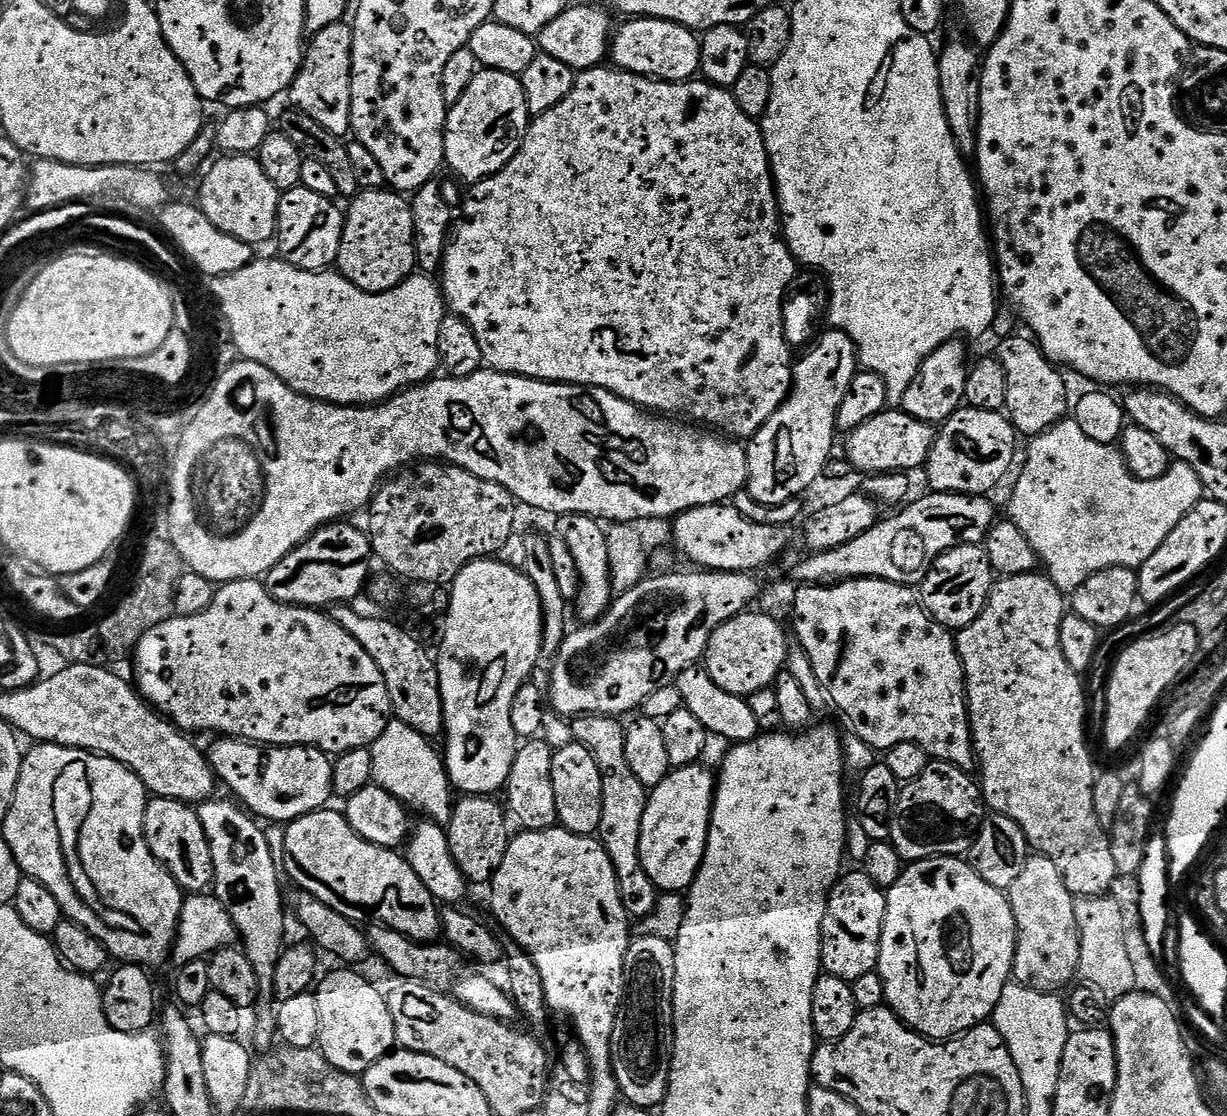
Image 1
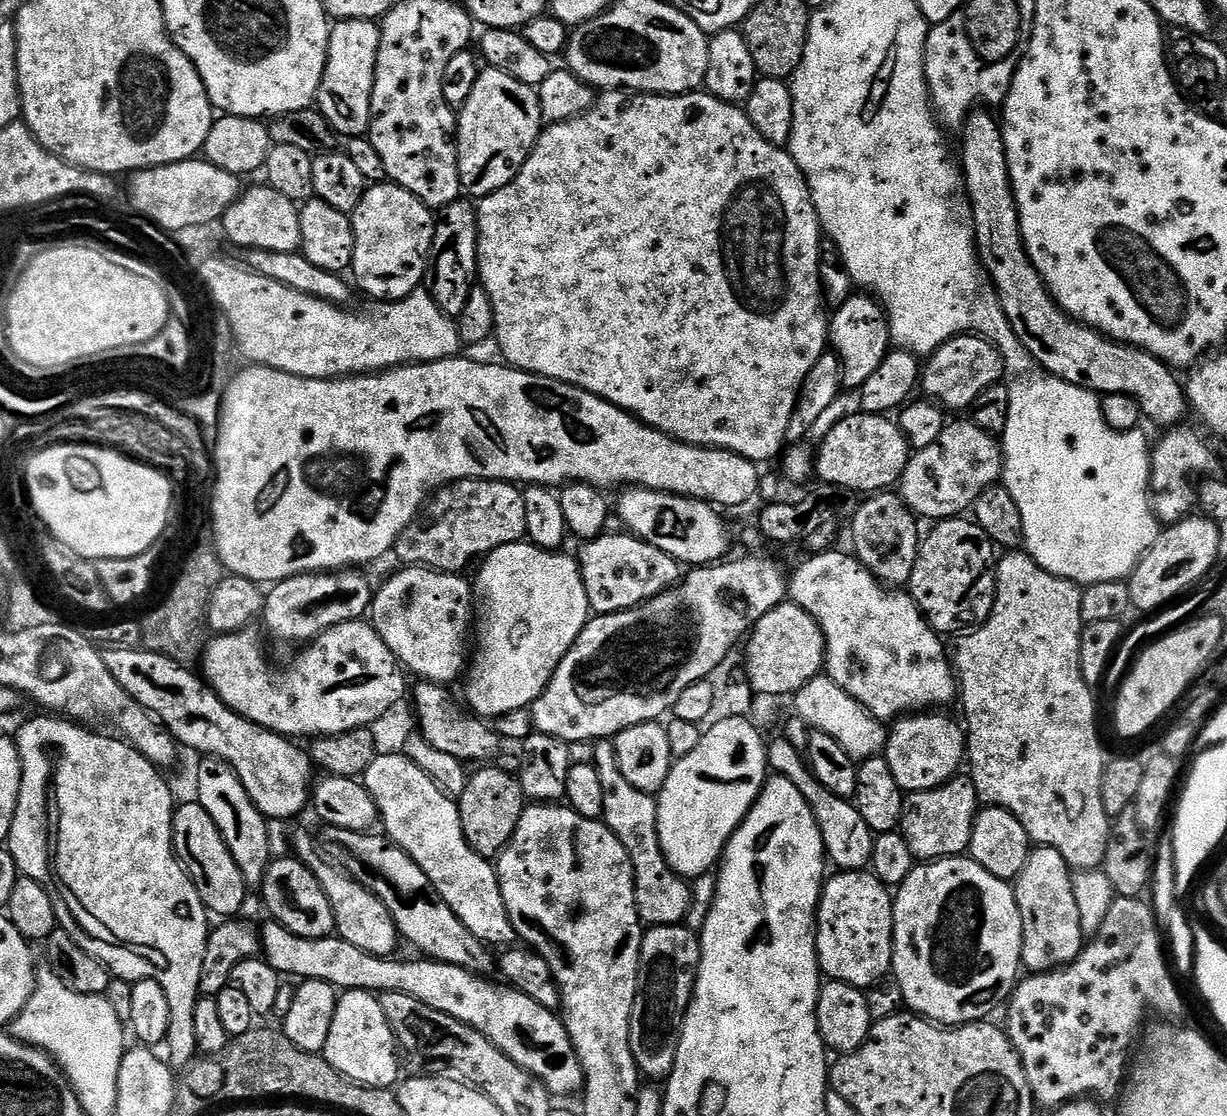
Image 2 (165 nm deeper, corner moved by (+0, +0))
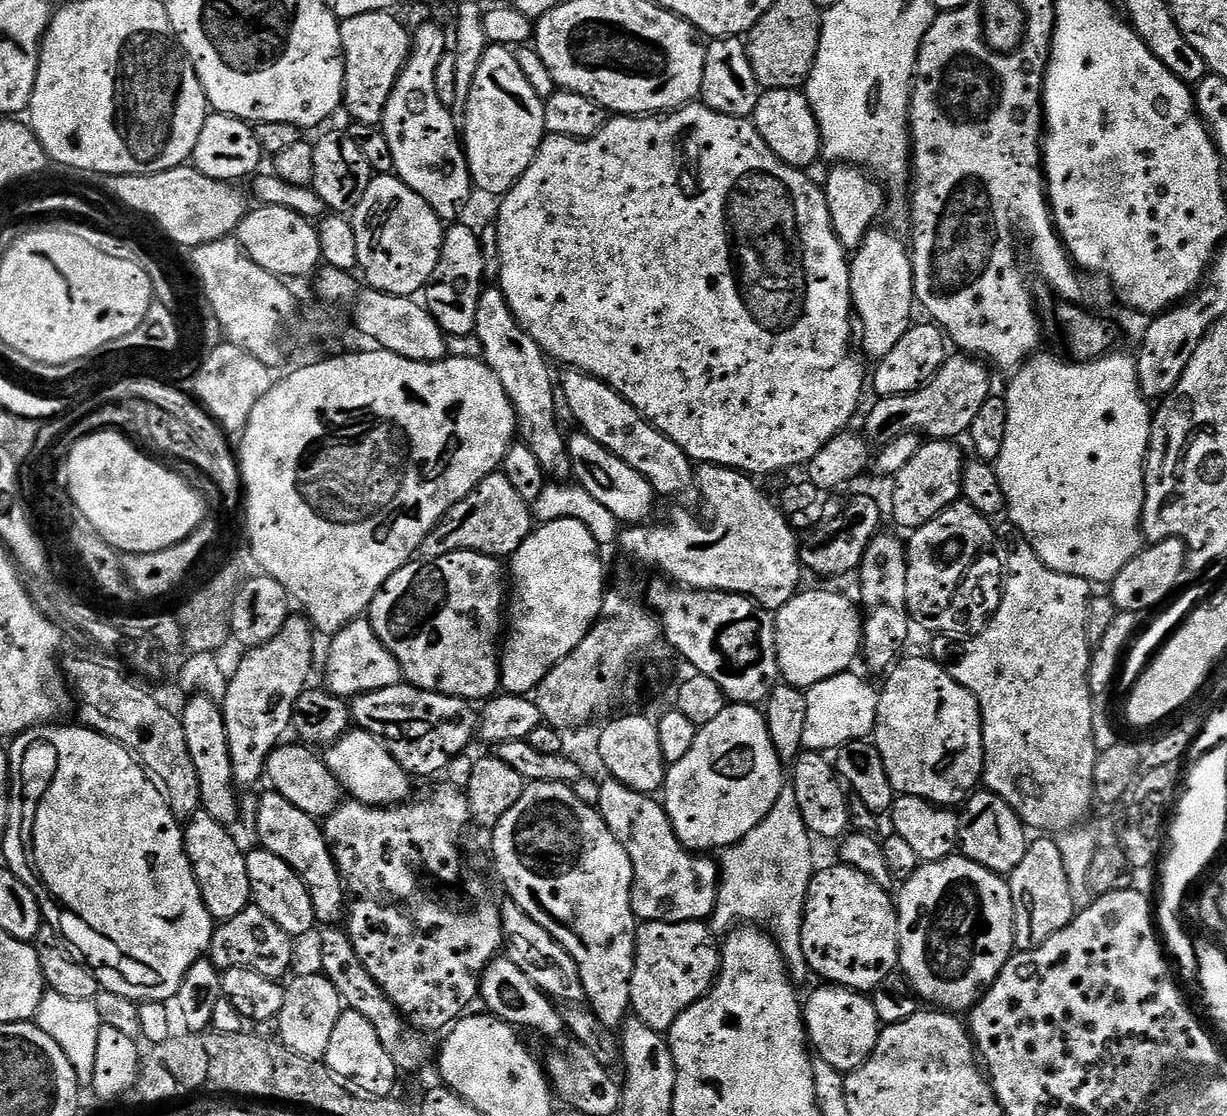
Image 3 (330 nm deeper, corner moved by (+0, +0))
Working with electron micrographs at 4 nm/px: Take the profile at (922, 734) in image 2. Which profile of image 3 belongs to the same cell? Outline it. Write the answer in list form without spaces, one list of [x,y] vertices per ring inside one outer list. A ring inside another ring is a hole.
[[[912,656],[903,660],[887,673],[888,681],[879,689],[874,731],[874,743],[878,754],[882,754],[890,786],[893,793],[917,796],[932,804],[963,805],[977,791],[984,775],[978,702],[935,659]]]

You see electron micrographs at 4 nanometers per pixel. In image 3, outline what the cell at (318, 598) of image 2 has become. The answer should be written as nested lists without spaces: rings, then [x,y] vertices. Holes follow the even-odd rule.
[[[289,615],[265,644],[245,651],[238,672],[228,678],[222,709],[233,778],[241,789],[265,779],[268,756],[285,739],[284,731],[292,728],[292,711],[312,672],[312,636],[314,629],[303,615]]]

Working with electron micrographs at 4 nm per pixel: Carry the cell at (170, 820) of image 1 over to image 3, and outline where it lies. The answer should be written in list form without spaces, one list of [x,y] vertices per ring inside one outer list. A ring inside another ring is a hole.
[[[206,811],[195,812],[188,817],[183,825],[184,849],[188,855],[188,861],[192,867],[192,873],[196,876],[198,890],[202,894],[202,902],[213,921],[219,922],[234,918],[234,914],[242,914],[252,904],[252,891],[250,890],[250,874],[246,874],[246,862],[248,861],[245,849],[240,849],[240,844],[231,836],[229,829],[218,823]]]

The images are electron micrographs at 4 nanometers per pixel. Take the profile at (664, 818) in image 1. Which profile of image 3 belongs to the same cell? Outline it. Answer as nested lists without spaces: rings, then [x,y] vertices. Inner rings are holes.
[[[729,703],[718,718],[698,728],[694,746],[690,746],[686,758],[674,762],[665,771],[662,803],[674,826],[674,834],[684,847],[689,852],[708,854],[711,848],[723,850],[737,844],[762,823],[785,785],[786,772],[774,750],[774,742],[770,742],[763,711],[751,704]]]

